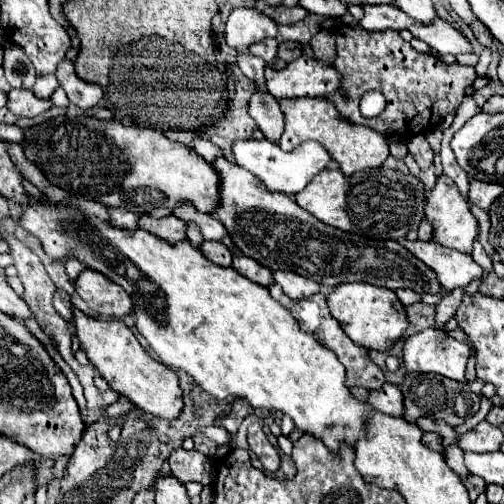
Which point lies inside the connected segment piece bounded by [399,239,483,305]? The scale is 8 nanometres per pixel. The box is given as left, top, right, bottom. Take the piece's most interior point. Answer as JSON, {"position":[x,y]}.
{"position":[453,269]}

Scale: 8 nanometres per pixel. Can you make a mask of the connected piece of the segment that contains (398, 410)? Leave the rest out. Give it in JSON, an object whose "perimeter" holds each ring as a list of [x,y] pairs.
{"perimeter":[[[383,383],[381,389],[375,389],[369,393],[367,403],[371,403],[377,411],[393,417],[403,415],[403,395],[401,389],[393,383]]]}

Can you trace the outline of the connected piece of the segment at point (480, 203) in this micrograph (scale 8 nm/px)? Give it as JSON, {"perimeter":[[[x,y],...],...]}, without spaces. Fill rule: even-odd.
{"perimeter":[[[471,181],[469,199],[473,205],[489,211],[489,207],[497,201],[497,197],[503,193],[501,185],[495,183],[483,183],[483,181]]]}

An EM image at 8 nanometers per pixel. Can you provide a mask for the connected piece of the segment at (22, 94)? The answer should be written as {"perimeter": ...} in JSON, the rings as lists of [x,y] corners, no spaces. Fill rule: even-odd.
{"perimeter":[[[11,89],[7,93],[7,109],[17,117],[35,117],[51,107],[51,101],[37,99],[27,89]]]}

